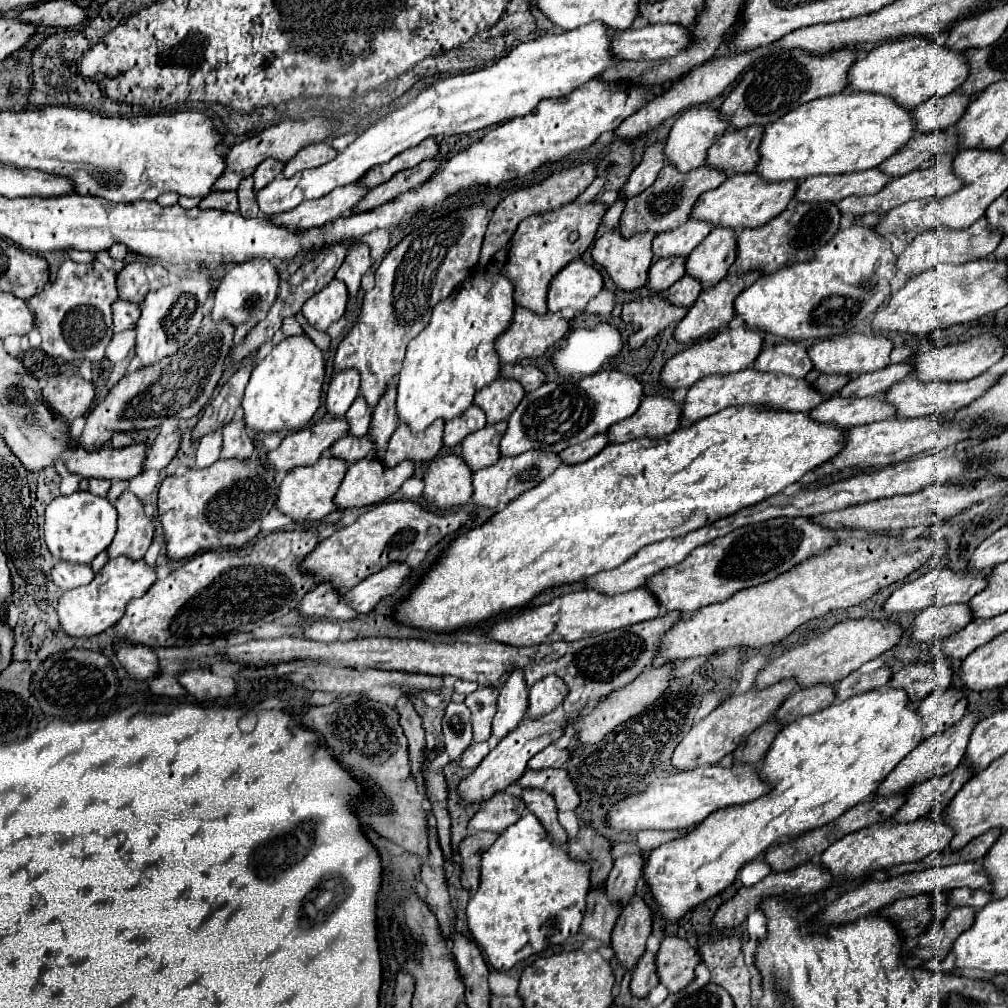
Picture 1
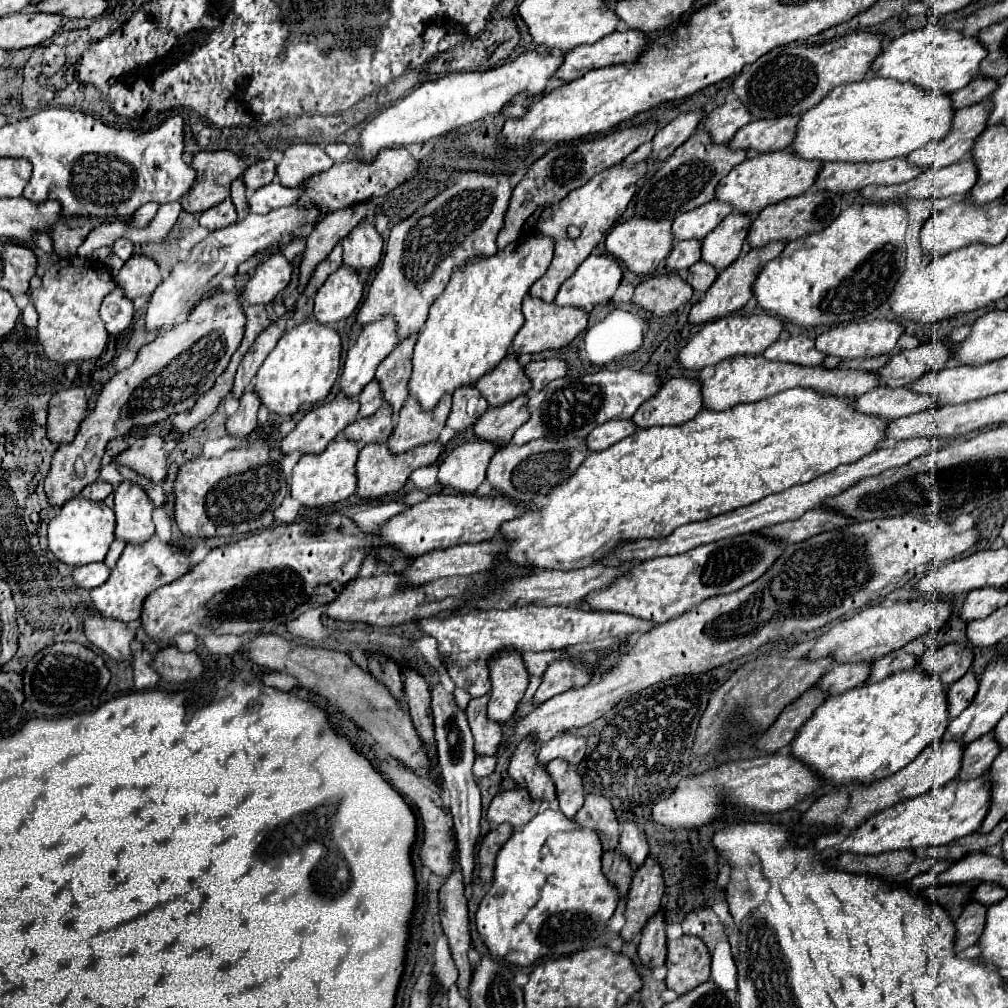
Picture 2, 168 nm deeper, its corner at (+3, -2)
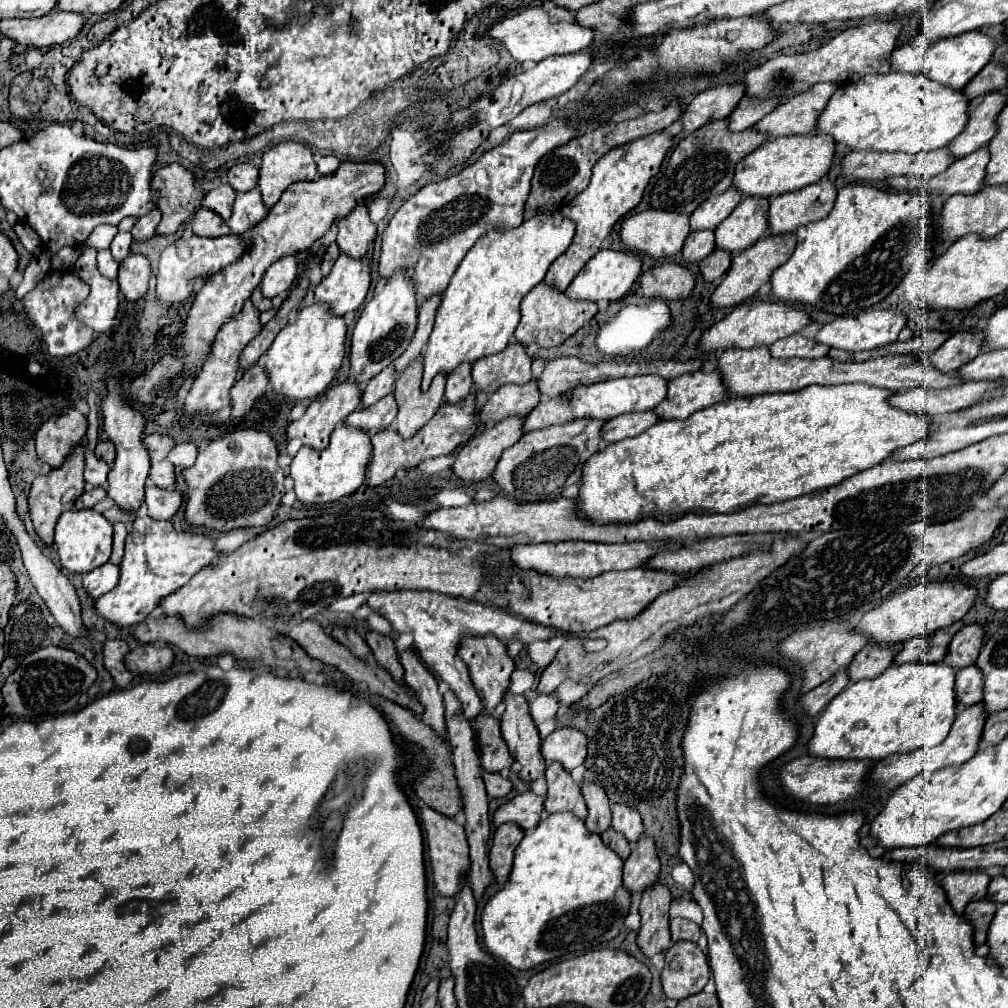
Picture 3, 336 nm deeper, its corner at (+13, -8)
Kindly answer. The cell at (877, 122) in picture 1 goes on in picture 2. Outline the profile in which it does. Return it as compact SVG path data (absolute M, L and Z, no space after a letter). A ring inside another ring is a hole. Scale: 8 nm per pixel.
M880 77L858 81L852 85L840 85L830 95L824 97L818 105L804 111L800 115L800 121L796 125L794 141L790 143L790 151L798 159L806 161L820 161L820 163L834 163L834 161L846 161L846 163L872 163L872 161L886 161L896 157L906 157L910 151L920 149L928 141L942 139L952 125L952 103L950 97L944 93L928 93L912 83L900 83L900 81L886 81Z

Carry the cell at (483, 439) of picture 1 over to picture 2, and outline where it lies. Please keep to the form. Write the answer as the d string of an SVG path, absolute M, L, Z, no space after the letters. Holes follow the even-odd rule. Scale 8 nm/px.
M526 395L516 397L516 401L510 401L508 405L488 409L480 421L474 425L474 435L480 441L494 443L498 449L504 449L514 431L528 421L528 411L526 411Z

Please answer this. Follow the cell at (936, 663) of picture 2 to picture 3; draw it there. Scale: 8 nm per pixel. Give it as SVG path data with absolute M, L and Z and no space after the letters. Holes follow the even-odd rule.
M972 623L972 625L962 627L954 635L944 663L948 663L954 669L962 669L962 667L974 665L976 659L978 659L982 641L984 641L984 633L986 633L984 627L978 625L978 623Z

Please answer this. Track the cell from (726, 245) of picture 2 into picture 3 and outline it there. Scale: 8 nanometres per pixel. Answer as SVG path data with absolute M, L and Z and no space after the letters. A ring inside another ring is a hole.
M744 197L742 203L722 221L716 233L716 247L736 253L754 245L768 231L768 207L766 197Z

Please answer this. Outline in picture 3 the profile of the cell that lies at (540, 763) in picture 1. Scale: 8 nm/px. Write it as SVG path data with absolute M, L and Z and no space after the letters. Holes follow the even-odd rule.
M562 727L542 741L542 753L546 761L558 761L566 767L566 771L572 771L586 761L588 739L578 729Z

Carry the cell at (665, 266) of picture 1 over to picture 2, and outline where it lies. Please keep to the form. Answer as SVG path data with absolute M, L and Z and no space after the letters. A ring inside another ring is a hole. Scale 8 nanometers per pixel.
M680 241L674 243L670 255L666 257L666 271L676 273L694 265L700 257L700 241Z

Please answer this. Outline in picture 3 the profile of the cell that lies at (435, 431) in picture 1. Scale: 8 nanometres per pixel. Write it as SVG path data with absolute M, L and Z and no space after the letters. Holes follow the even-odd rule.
M422 355L420 359L414 359L414 363L406 367L406 371L402 371L394 389L394 397L398 401L398 415L394 427L402 437L412 437L422 425L426 425L432 419L432 415L444 401L446 373L436 375L428 391L422 391L420 383Z

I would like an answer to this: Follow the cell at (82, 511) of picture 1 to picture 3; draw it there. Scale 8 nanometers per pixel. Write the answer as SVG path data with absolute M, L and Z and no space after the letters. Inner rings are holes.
M82 509L82 511L66 511L60 515L56 523L56 537L54 545L58 549L60 563L70 573L90 573L92 569L104 565L110 559L112 553L112 523L96 513L94 509Z

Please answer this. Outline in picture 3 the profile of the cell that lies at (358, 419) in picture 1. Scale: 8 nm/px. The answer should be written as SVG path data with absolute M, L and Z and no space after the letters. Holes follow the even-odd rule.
M388 365L384 371L380 371L380 373L378 373L378 375L376 375L368 385L366 385L364 395L362 395L362 397L364 397L362 403L368 407L368 405L380 401L384 395L392 393L396 377L398 377L398 373L396 373L394 365Z

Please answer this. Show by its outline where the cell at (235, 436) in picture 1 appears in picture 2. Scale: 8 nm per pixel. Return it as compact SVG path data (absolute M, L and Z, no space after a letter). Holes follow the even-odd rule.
M246 391L240 399L238 411L228 417L226 421L226 431L230 437L244 441L256 427L256 413L260 409L260 401L256 401L256 393Z

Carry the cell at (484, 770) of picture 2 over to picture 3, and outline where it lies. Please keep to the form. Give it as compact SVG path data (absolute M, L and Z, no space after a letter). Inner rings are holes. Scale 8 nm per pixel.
M484 773L484 783L486 783L486 791L490 797L504 797L512 791L512 783L508 777L500 775L500 773Z

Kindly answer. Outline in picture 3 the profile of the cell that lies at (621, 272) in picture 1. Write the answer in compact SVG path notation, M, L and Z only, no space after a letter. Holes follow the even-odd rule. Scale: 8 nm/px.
M646 209L642 213L634 213L628 217L622 225L622 243L628 251L648 255L652 259L670 257L678 251L682 251L682 245L690 233L690 215L686 213L674 213L674 211L654 211Z

